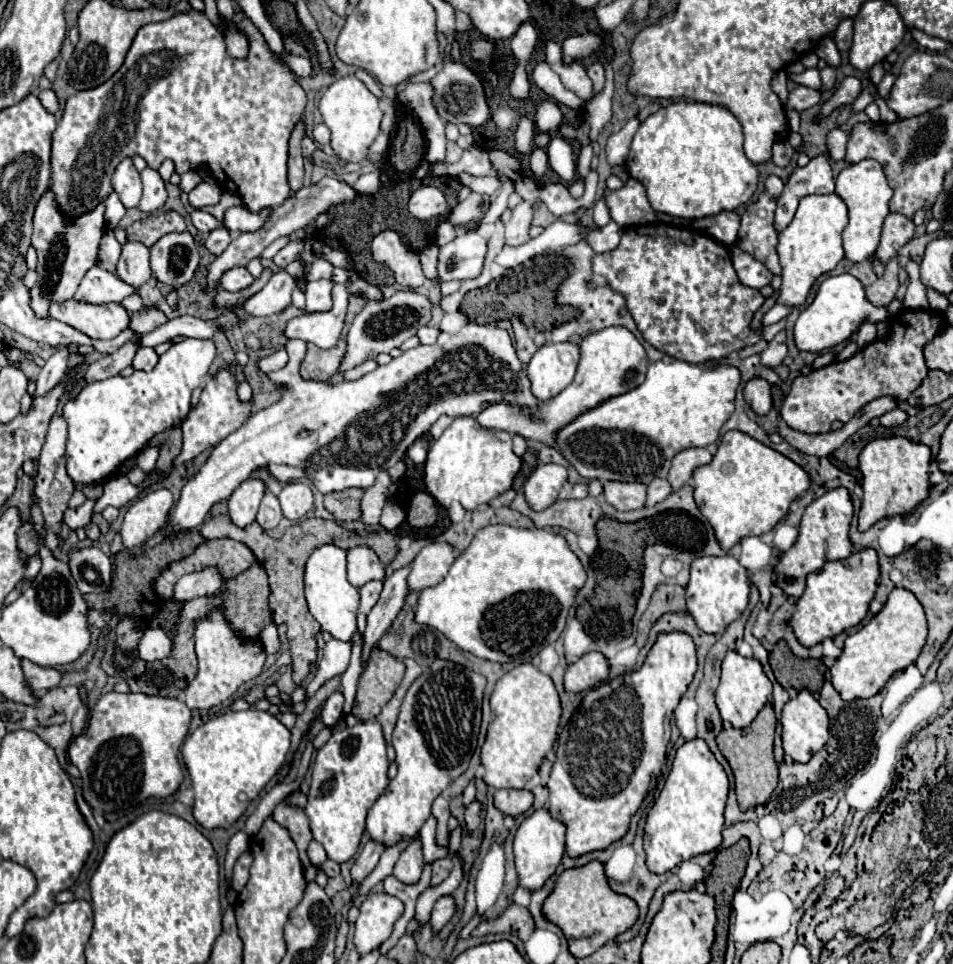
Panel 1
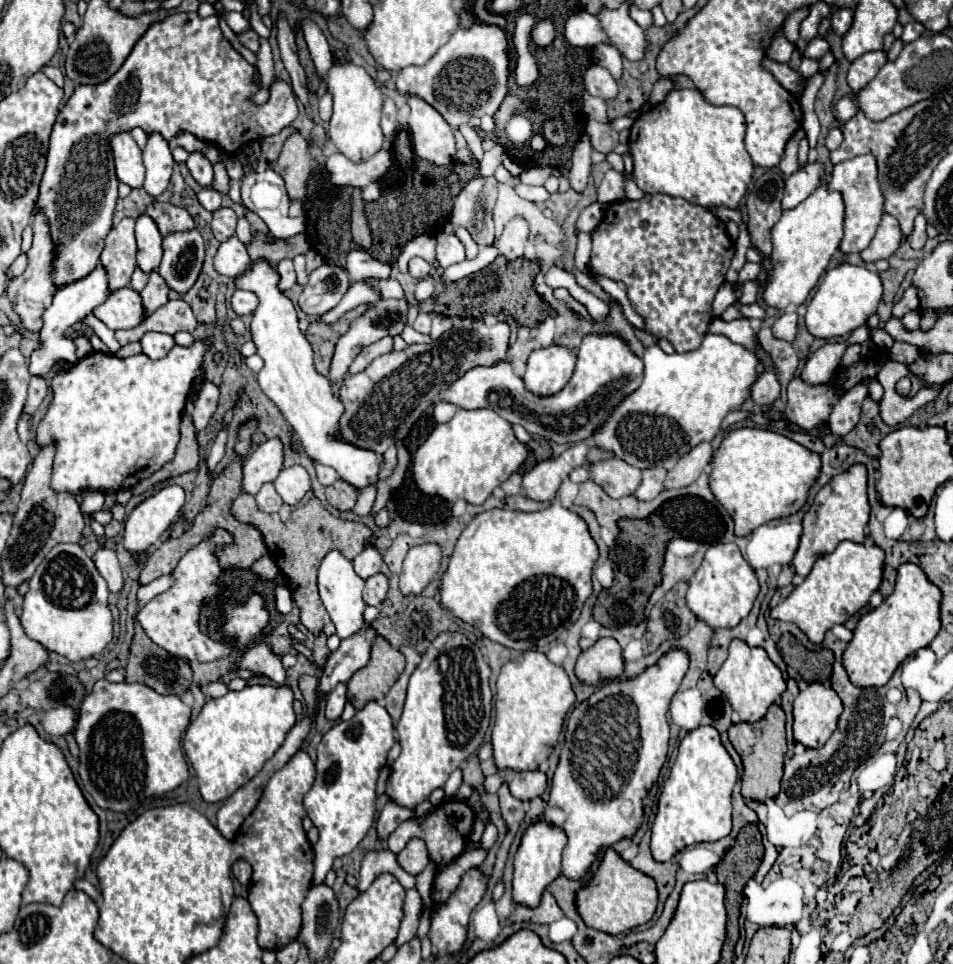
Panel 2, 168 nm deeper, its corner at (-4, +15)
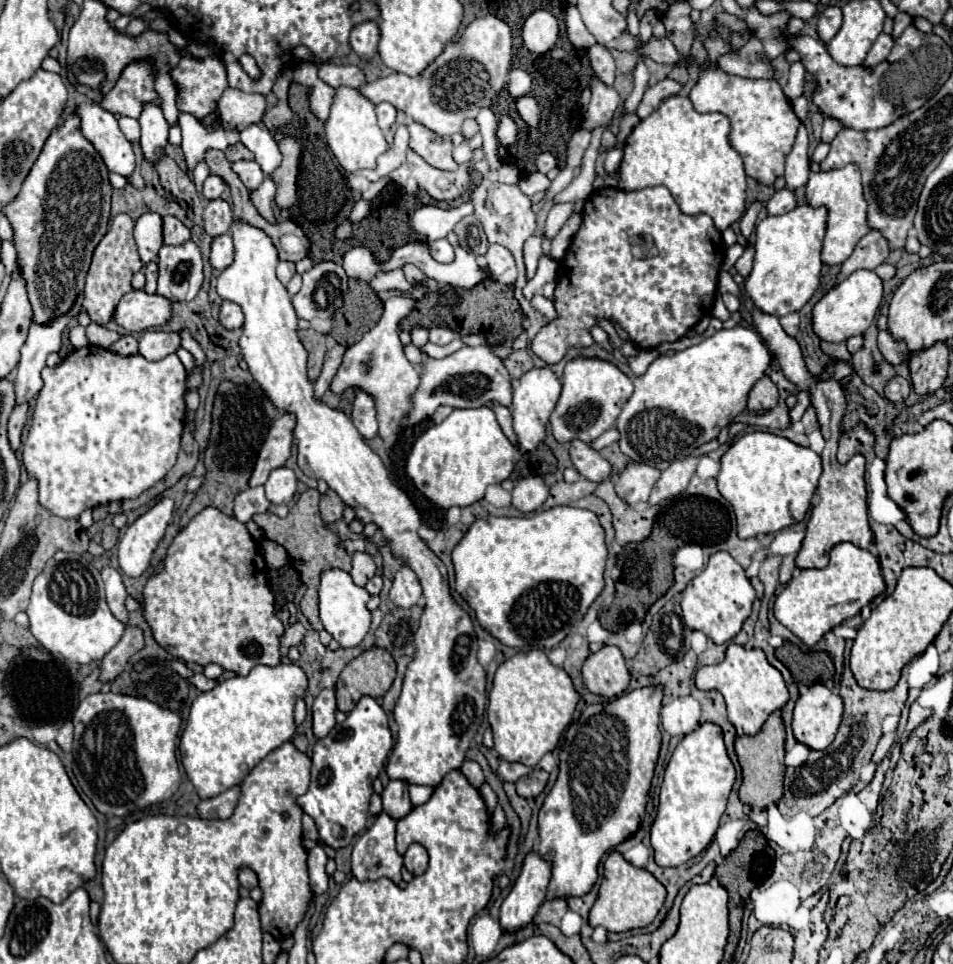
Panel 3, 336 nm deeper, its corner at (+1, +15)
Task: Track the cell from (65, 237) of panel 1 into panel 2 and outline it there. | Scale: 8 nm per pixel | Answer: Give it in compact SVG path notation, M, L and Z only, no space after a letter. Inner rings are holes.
M36 213L32 217L32 229L34 229L34 243L32 243L32 249L26 253L26 257L28 257L26 271L8 283L6 297L10 299L14 311L18 313L22 327L26 331L38 333L42 327L42 313L44 313L44 309L48 309L48 305L52 303L52 295L56 293L56 287L52 285L52 259L56 253L54 253L54 243L48 233L48 221L42 213Z

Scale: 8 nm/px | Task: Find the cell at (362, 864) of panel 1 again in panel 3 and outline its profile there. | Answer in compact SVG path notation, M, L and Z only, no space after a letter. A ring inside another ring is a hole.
M389 781L389 785L385 787L385 791L381 795L383 813L387 813L393 819L405 817L413 809L407 789L409 789L409 785L405 781Z

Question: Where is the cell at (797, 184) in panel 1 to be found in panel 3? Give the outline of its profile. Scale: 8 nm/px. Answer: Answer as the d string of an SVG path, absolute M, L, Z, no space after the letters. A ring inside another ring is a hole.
M787 187L777 191L767 203L769 215L781 215L781 213L787 213L787 211L791 211L795 207L797 207L797 195Z

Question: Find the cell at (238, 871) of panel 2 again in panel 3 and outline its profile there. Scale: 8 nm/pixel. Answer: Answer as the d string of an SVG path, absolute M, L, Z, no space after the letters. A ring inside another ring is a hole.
M249 867L239 869L239 883L241 883L243 887L247 887L247 889L253 889L253 887L257 885L257 875L255 875L255 871L251 871Z

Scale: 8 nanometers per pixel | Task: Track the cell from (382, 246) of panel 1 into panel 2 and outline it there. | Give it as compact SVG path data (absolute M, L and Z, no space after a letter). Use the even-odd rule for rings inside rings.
M418 257L416 259L410 259L408 267L410 267L410 275L416 277L416 279L424 279L432 271L432 265L428 261L424 261L424 259L418 259Z

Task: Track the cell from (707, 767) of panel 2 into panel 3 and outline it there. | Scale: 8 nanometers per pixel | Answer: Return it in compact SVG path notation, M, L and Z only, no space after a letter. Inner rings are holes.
M703 723L679 741L665 769L657 817L651 827L651 847L657 865L675 867L687 863L711 843L733 783L735 767L723 747L723 733L717 725Z

